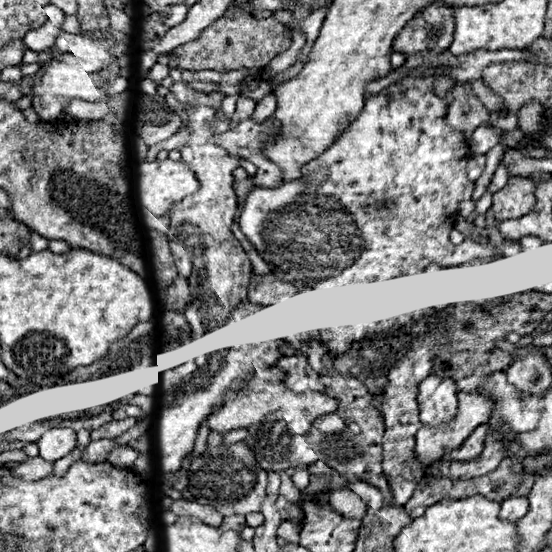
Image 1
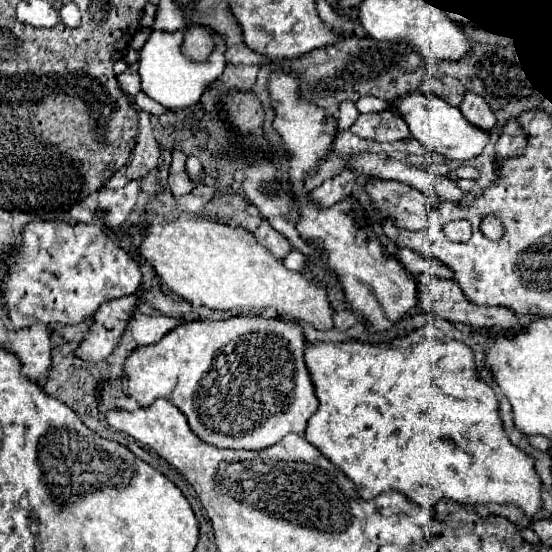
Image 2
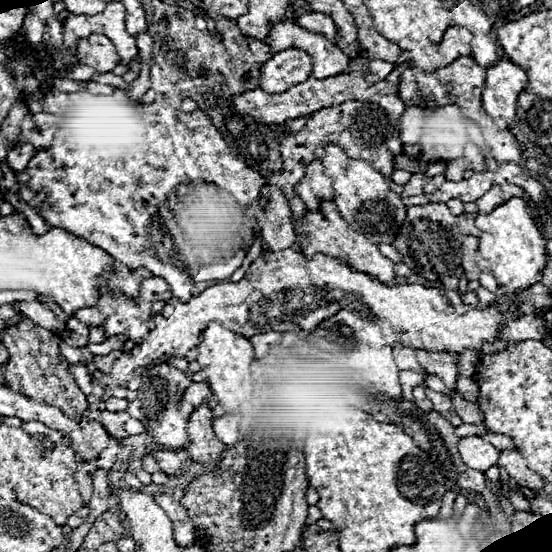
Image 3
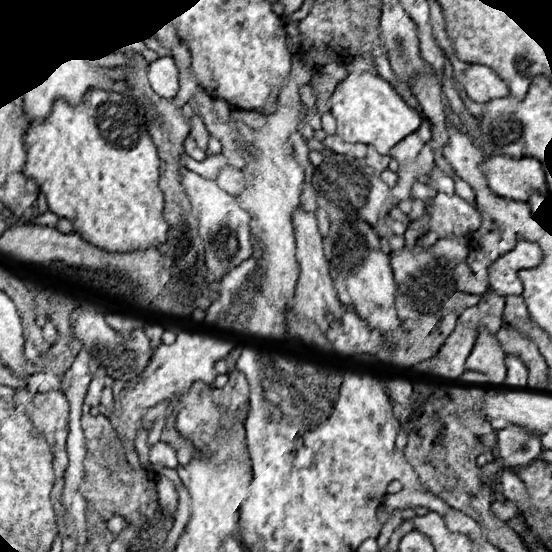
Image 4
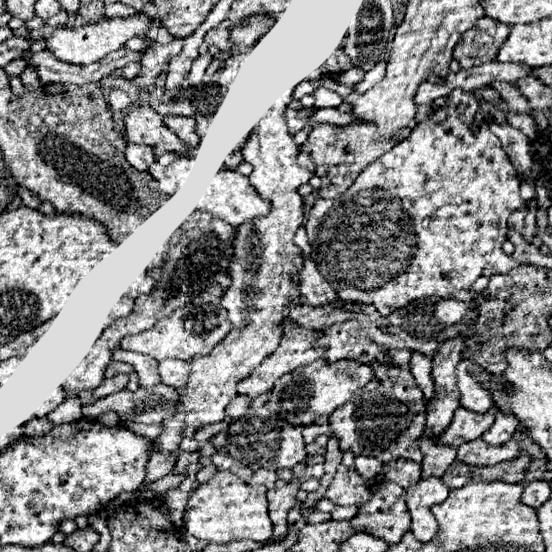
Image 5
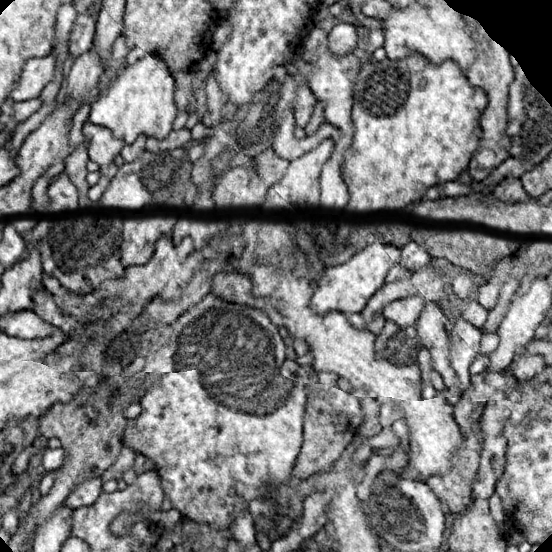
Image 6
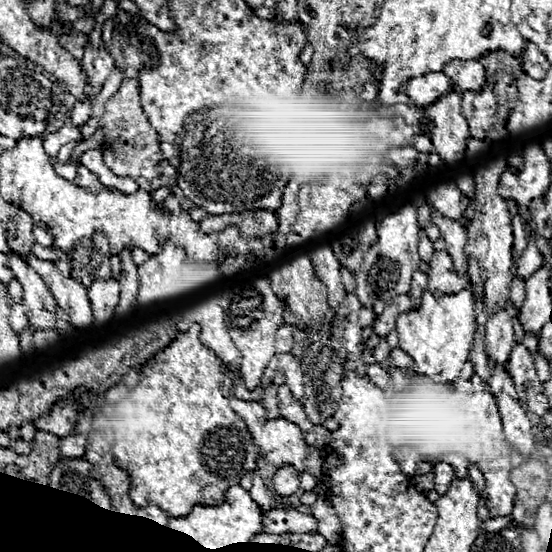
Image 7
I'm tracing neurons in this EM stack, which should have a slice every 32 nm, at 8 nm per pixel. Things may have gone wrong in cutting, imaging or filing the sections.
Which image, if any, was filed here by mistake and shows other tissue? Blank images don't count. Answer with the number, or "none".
2

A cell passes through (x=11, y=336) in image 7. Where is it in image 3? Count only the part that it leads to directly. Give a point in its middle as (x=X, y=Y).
(x=152, y=530)

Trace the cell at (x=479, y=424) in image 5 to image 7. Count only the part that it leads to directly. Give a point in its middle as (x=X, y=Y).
(x=448, y=129)

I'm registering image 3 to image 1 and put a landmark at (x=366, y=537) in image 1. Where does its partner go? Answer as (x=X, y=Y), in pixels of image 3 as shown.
(x=434, y=98)

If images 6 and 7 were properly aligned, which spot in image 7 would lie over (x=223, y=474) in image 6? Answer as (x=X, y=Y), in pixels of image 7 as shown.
(x=192, y=40)

